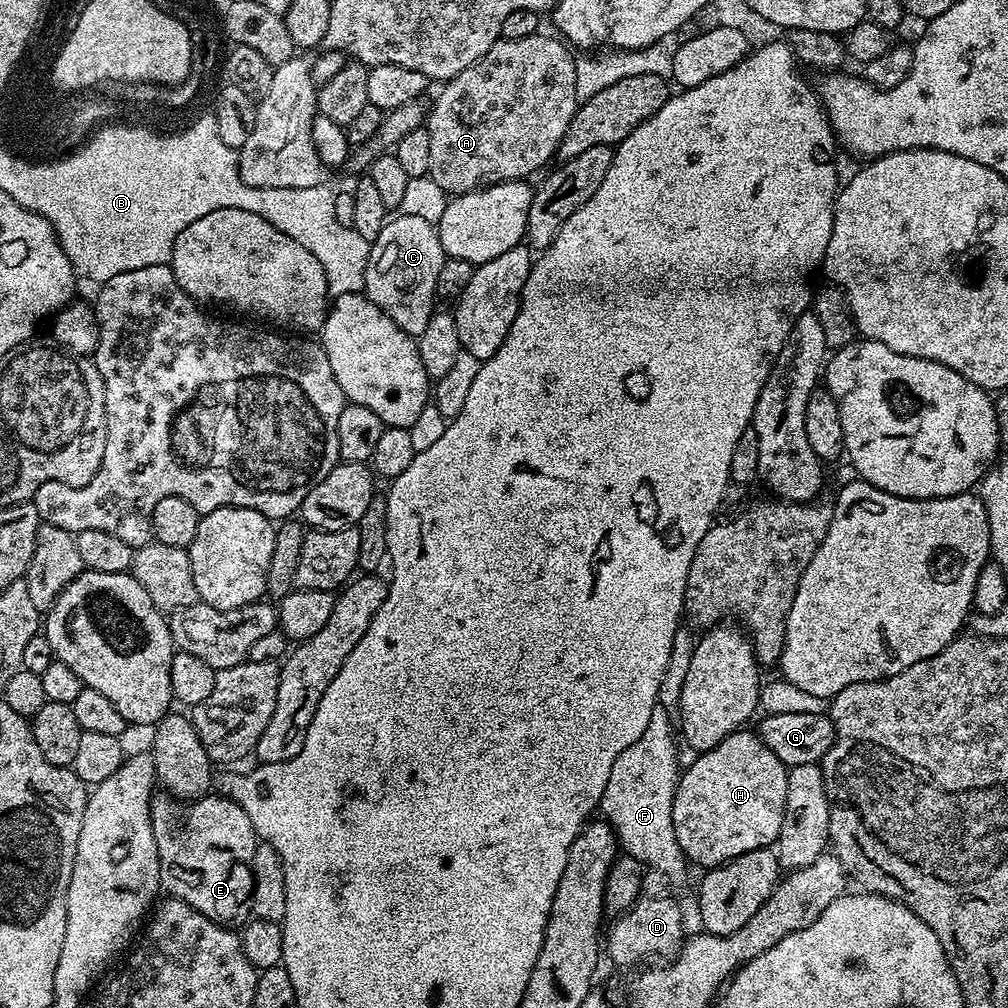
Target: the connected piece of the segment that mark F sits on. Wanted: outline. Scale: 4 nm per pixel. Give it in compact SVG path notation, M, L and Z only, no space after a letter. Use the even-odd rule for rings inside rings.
M657 702L641 737L622 750L614 762L598 810L615 830L617 843L625 855L637 858L649 869L668 871L674 881L682 882L689 865L673 828L673 798L680 773L674 738L674 722L666 708Z

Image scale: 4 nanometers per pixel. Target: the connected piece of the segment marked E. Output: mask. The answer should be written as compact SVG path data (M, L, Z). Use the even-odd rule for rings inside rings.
M161 794L152 801L152 833L158 846L163 891L194 906L216 924L243 929L250 919L252 859L258 843L246 810L223 794L203 796L187 806L178 806L173 797Z

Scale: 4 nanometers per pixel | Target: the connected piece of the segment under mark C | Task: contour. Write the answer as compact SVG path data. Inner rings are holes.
M393 215L385 223L378 238L371 241L363 295L372 300L374 306L381 308L409 336L419 338L434 311L432 302L437 299L435 287L445 259L435 223L425 218Z

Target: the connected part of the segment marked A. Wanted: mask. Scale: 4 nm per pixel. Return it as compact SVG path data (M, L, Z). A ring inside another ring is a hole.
M537 34L534 36L527 36L526 38L514 38L513 40L506 40L506 39L499 39L496 41L496 44L494 46L490 46L490 50L486 50L486 54L482 54L482 58L478 58L478 62L474 62L470 65L469 68L466 70L462 70L461 72L456 75L453 80L447 81L443 85L444 88L441 90L440 93L436 96L436 101L433 102L432 108L430 104L430 111L427 113L426 116L426 127L428 130L428 133L430 134L430 166L428 167L428 176L432 178L434 182L438 184L442 188L444 192L447 193L449 197L455 197L455 196L462 196L465 195L468 192L472 192L476 189L481 189L485 185L492 185L497 184L500 181L508 181L508 180L524 180L525 178L528 178L531 174L531 172L536 172L539 170L540 167L543 166L544 163L547 162L548 159L551 158L551 156L555 157L557 155L560 143L562 142L562 138L566 134L566 130L570 126L570 122L574 118L574 114L576 113L576 109L578 107L578 101L576 98L576 61L577 57L575 55L571 56L568 51L570 51L569 45L565 43L563 39L557 38L555 35L552 36L544 36L545 34Z

